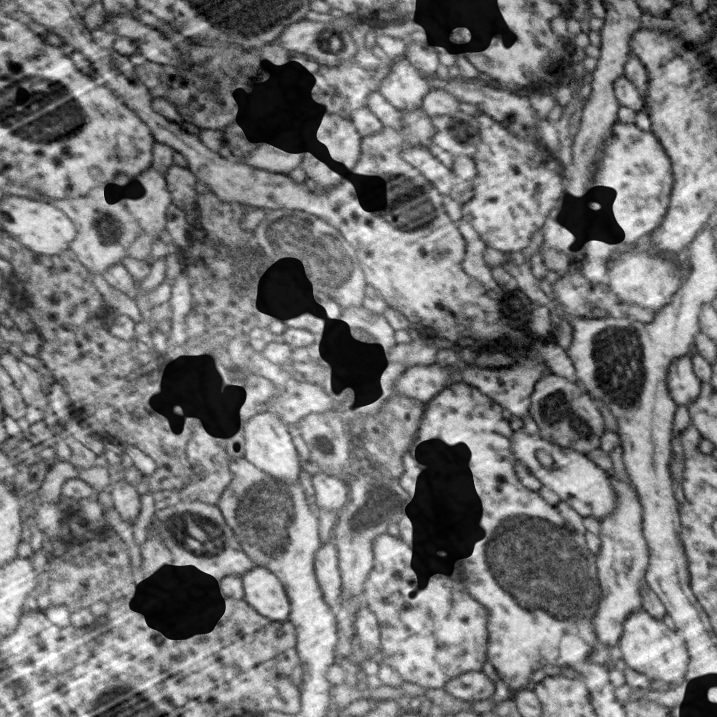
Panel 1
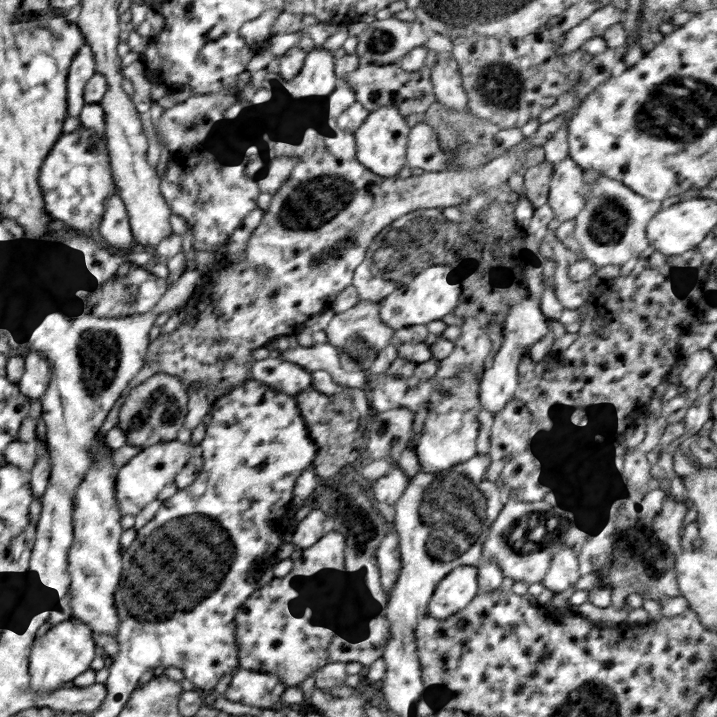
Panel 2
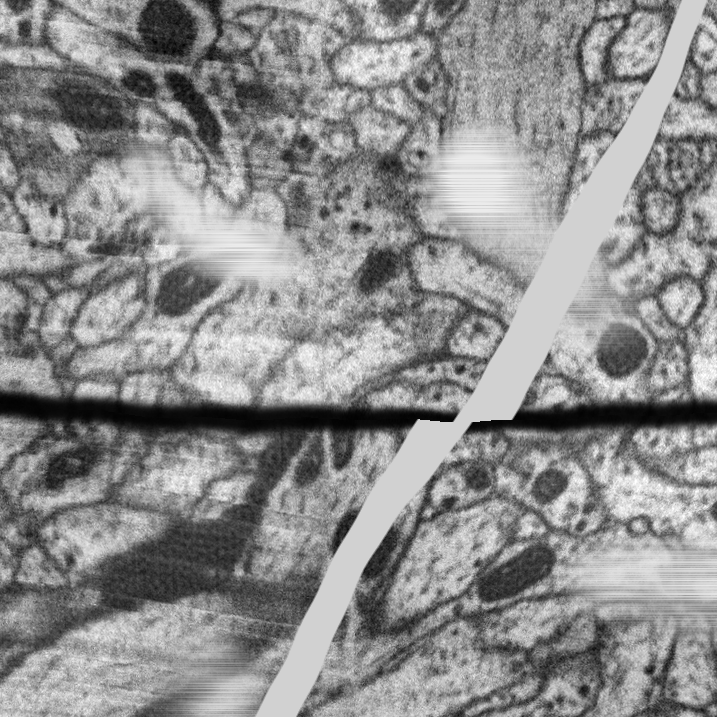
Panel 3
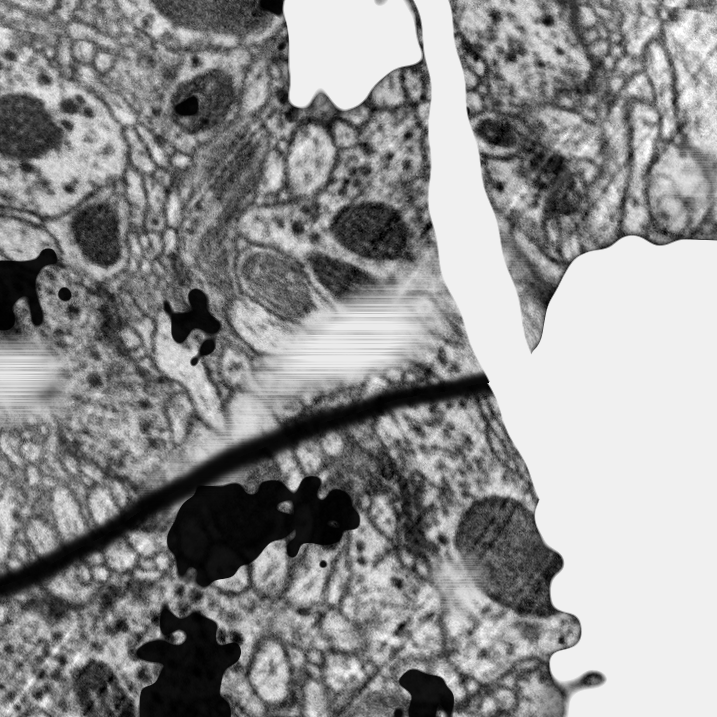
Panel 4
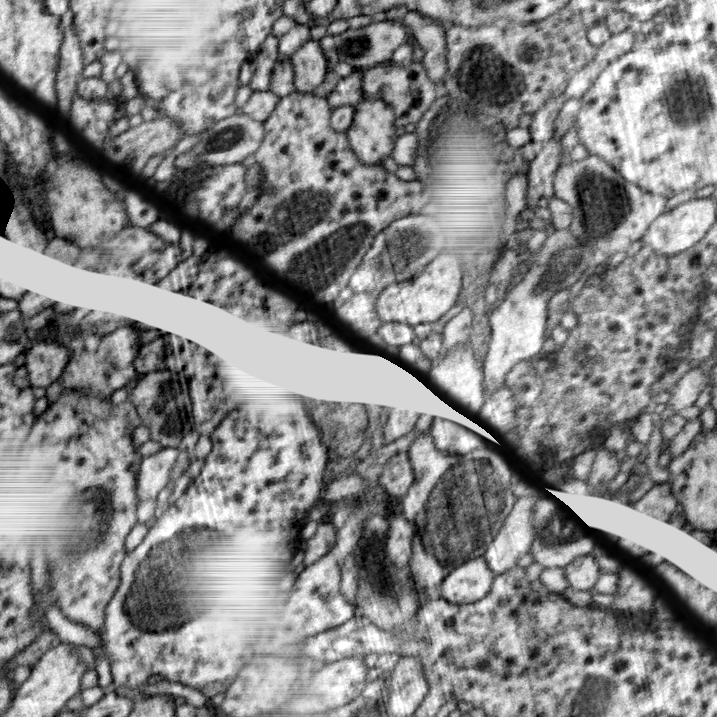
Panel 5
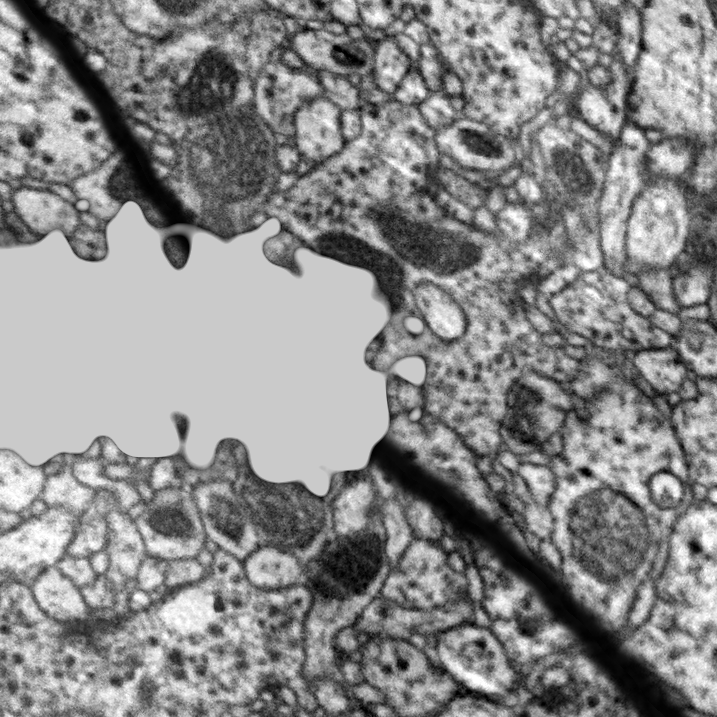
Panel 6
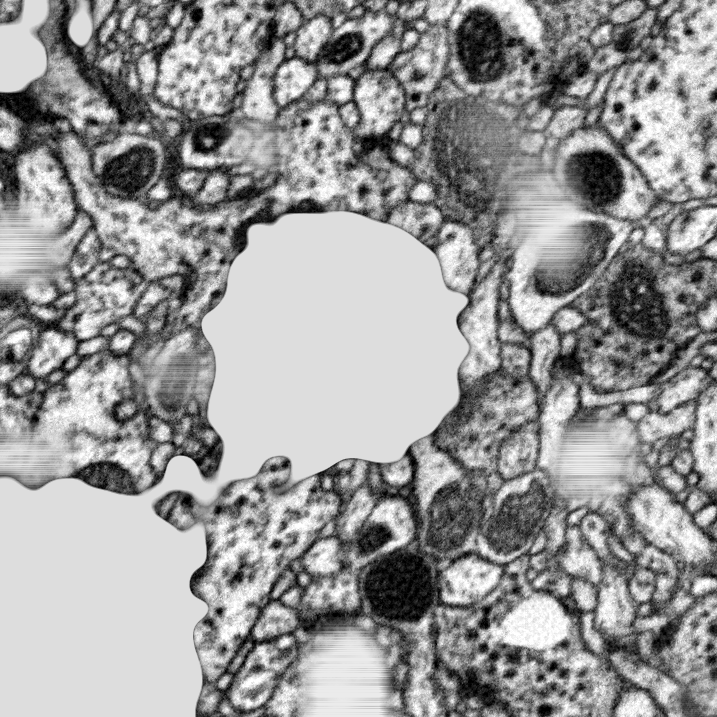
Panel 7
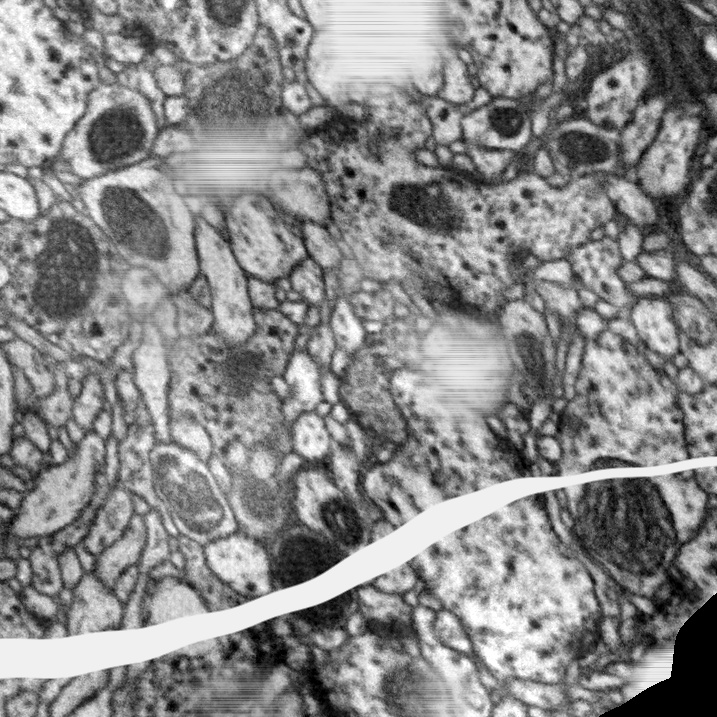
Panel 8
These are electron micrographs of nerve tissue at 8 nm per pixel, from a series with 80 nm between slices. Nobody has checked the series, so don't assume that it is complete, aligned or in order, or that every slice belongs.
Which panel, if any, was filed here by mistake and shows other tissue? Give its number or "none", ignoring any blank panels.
3

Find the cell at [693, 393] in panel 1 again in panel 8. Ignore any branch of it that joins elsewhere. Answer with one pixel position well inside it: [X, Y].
[655, 324]

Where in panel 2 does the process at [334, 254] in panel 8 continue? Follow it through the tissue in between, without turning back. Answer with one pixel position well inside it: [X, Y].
[357, 335]

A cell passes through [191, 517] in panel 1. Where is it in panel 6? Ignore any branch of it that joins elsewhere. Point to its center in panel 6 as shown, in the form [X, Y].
[172, 524]

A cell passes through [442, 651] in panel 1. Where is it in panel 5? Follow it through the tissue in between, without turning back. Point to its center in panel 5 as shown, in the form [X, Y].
[312, 606]

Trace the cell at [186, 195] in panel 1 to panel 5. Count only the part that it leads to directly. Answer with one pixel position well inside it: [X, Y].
[539, 170]

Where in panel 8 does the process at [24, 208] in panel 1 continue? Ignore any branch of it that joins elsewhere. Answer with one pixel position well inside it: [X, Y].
[14, 194]

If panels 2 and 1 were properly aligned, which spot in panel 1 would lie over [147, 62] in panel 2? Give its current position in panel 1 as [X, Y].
[569, 62]

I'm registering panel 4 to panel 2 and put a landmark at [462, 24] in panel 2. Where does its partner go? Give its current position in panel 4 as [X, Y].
[238, 41]

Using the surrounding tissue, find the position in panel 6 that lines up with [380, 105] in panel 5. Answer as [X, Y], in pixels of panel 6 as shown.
[312, 114]

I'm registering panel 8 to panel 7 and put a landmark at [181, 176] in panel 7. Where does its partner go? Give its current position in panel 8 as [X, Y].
[530, 158]

